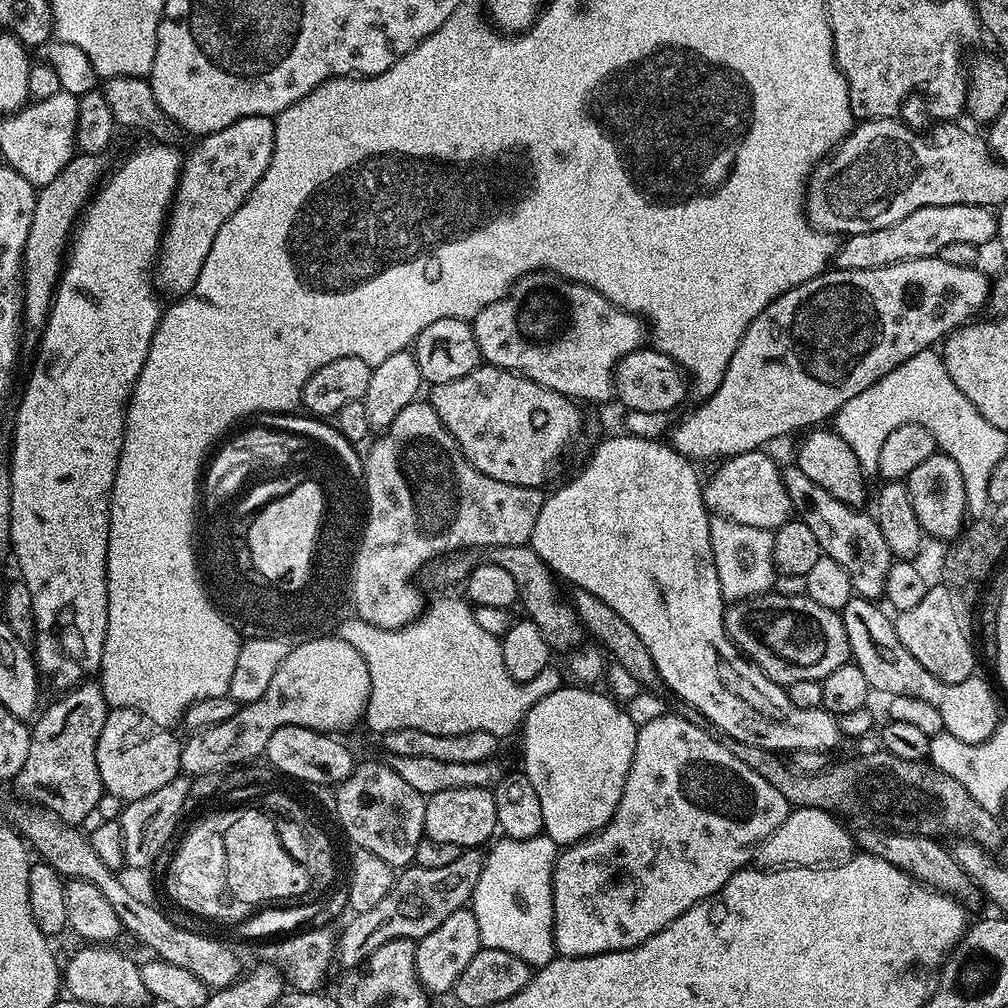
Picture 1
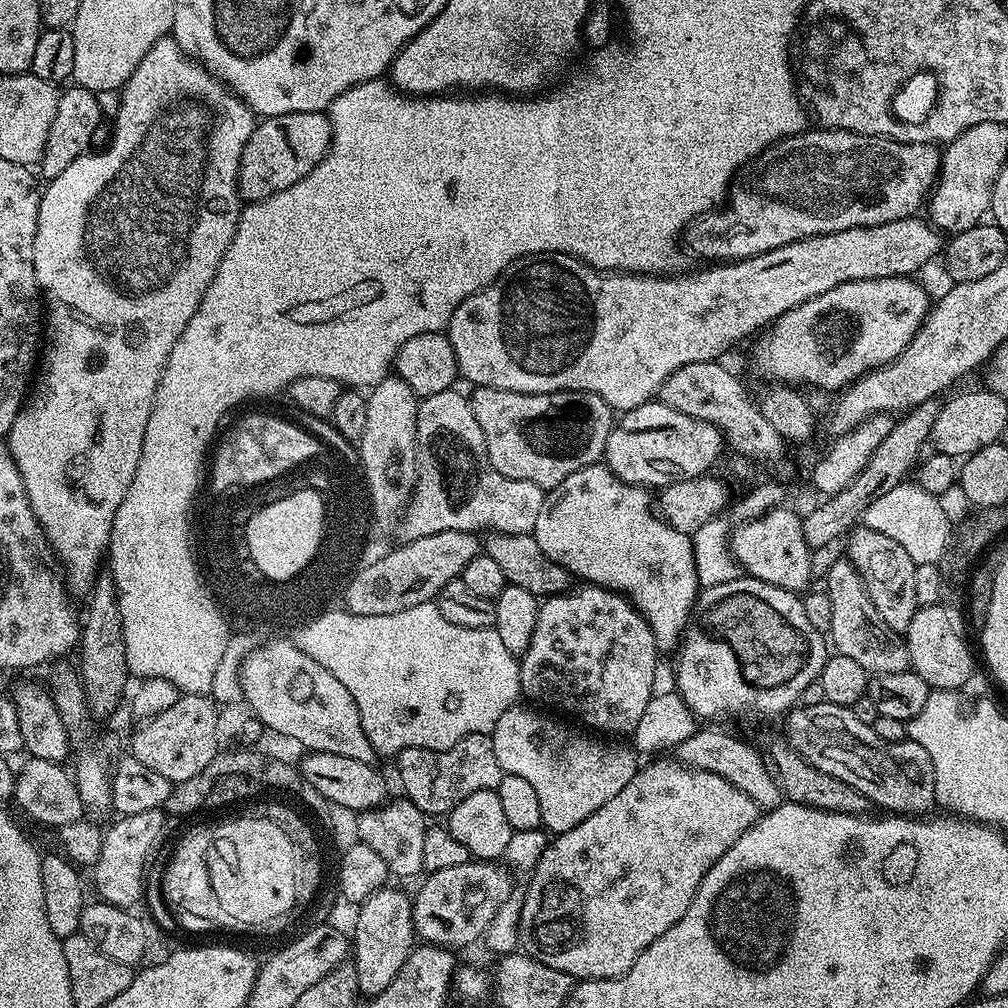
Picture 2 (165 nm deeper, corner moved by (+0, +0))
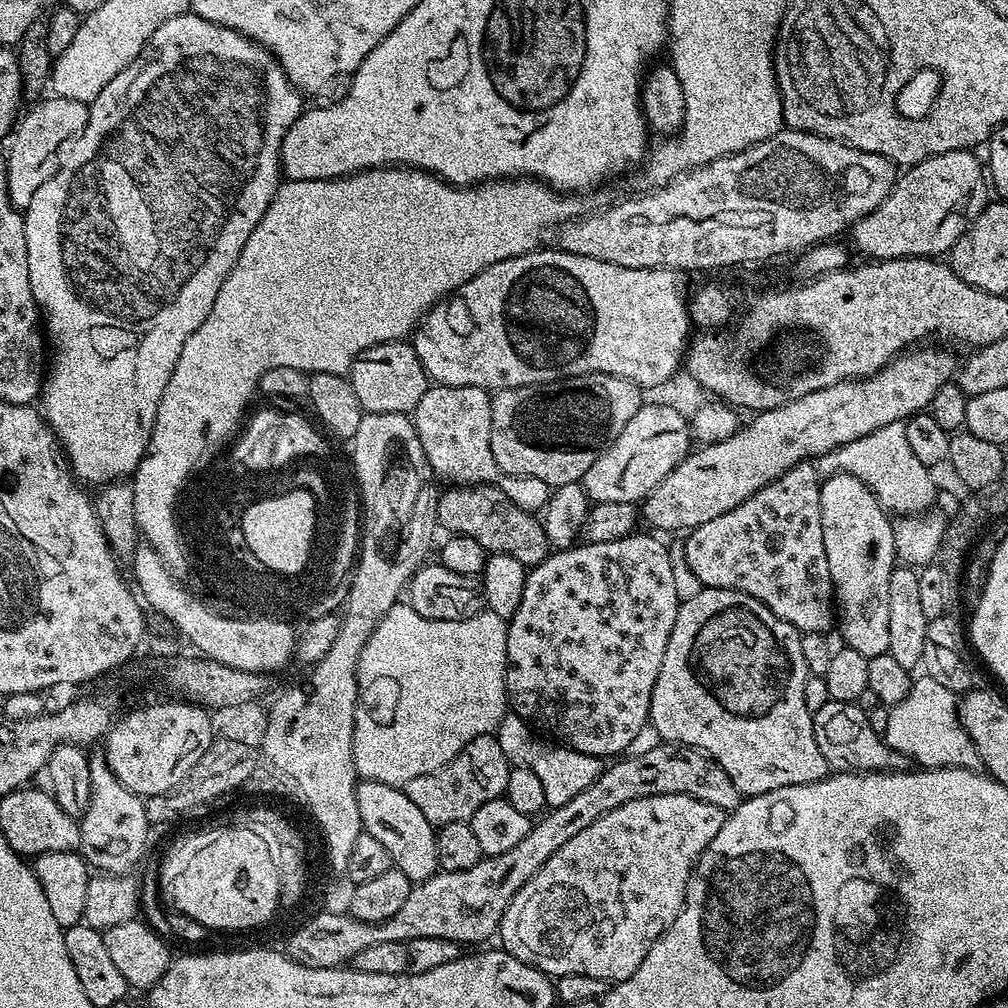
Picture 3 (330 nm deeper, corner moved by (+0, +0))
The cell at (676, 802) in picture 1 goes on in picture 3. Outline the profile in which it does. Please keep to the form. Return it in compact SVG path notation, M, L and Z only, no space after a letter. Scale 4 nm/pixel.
M676 793L654 794L646 798L638 798L618 806L618 810L610 810L610 814L602 814L598 818L598 822L590 822L590 826L586 826L586 830L581 830L575 838L570 838L570 842L566 842L560 849L554 850L554 854L550 854L550 858L546 858L546 862L538 870L538 874L534 874L534 878L530 878L530 882L526 882L526 886L522 886L522 890L518 890L518 894L514 894L510 906L506 906L504 916L500 919L498 929L498 940L504 943L501 944L503 951L538 970L547 972L553 978L570 974L586 974L586 978L598 978L609 982L619 982L630 978L630 974L634 974L634 970L638 970L638 966L642 966L642 958L646 958L652 943L671 926L674 918L678 918L678 914L684 909L690 874L700 855L710 846L714 834L718 834L718 830L722 830L725 819L725 809L694 796Z

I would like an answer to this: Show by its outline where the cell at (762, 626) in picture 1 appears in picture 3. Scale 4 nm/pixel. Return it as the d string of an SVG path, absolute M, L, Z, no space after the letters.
M701 587L700 592L694 594L694 598L681 603L678 618L674 622L674 630L670 634L670 642L666 642L666 658L662 658L662 670L658 670L658 682L654 682L654 694L650 698L648 719L658 730L661 741L684 744L687 748L699 748L707 756L711 756L718 762L718 766L726 770L726 774L730 774L730 780L734 782L734 786L738 786L741 795L746 798L761 796L770 790L802 786L824 779L829 775L830 769L822 750L818 750L812 725L814 714L806 710L806 698L802 694L802 690L806 690L806 678L810 673L806 666L806 658L802 654L801 635L797 628L790 626L790 622L775 616L767 606L758 602L758 598L750 594L725 588Z

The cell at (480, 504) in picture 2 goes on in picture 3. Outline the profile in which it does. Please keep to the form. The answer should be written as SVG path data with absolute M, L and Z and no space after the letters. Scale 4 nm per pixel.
M441 384L429 387L428 392L422 394L414 423L432 475L441 476L452 486L494 484L516 507L533 514L543 513L553 493L550 485L533 476L508 476L494 462L494 450L490 450L491 405L492 397L487 388Z

